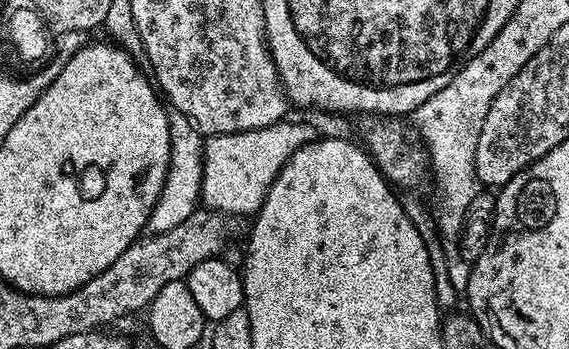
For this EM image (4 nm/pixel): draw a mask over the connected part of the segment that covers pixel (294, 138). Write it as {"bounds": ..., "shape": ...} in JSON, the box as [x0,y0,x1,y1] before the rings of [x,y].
{"bounds":[201,121,318,217],"shape":[[[282,121],[275,125],[267,125],[263,129],[251,129],[243,133],[208,136],[204,140],[201,152],[203,157],[201,203],[208,210],[226,217],[256,216],[283,165],[299,148],[318,138],[317,128],[312,127],[308,121],[289,122]]]}

